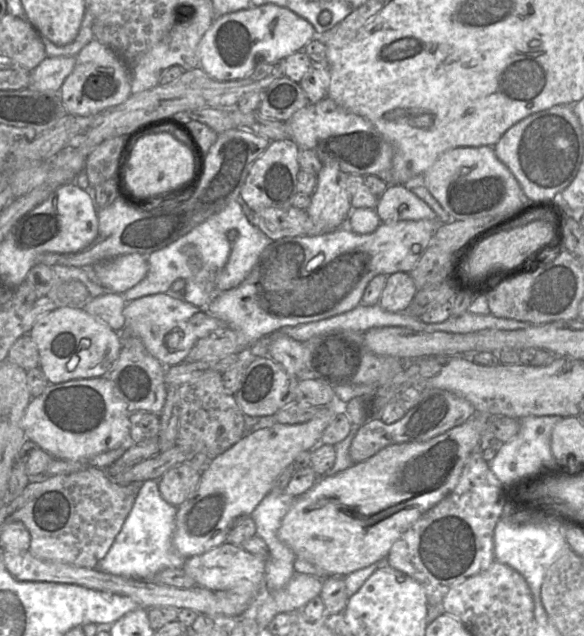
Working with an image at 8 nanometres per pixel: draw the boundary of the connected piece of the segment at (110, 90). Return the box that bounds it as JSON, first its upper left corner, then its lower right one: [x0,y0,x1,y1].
[59,38,132,115]

